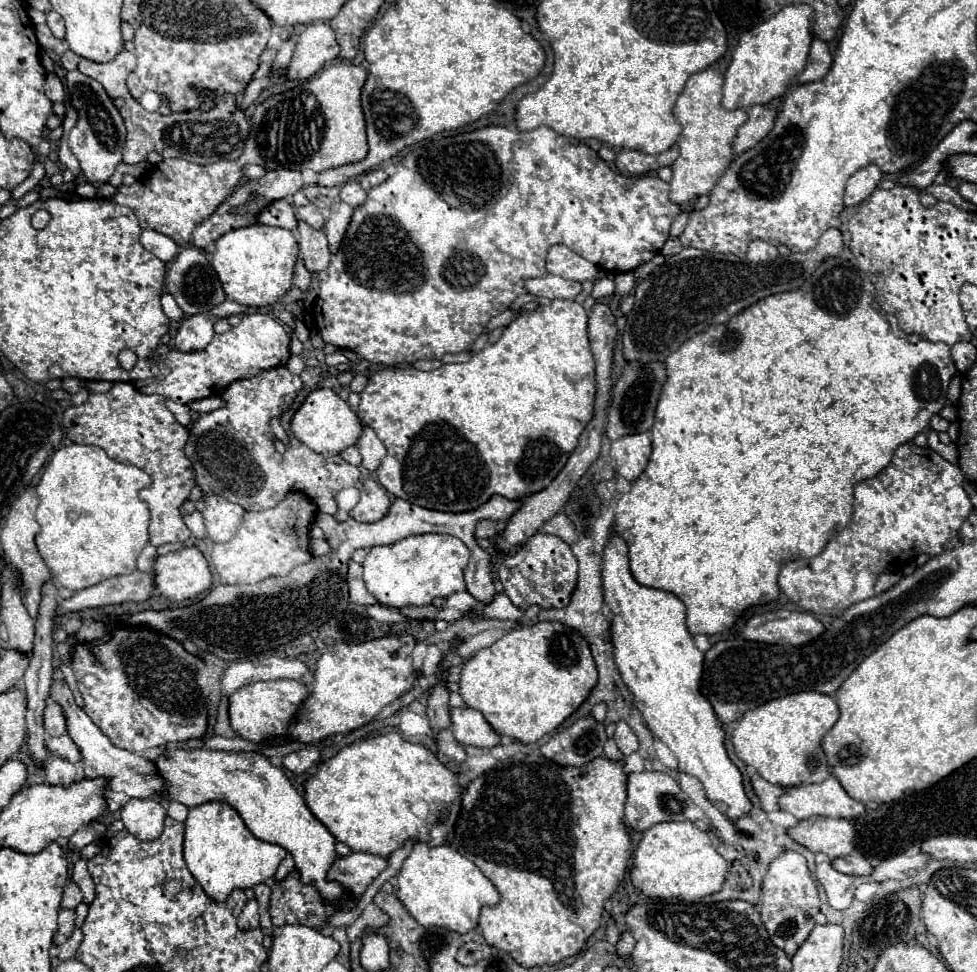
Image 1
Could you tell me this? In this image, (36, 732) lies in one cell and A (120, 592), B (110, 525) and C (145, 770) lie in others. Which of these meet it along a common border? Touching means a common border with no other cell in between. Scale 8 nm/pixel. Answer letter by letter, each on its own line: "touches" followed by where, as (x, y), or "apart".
A: touches (56, 606)
B: touches (56, 582)
C: touches (50, 686)

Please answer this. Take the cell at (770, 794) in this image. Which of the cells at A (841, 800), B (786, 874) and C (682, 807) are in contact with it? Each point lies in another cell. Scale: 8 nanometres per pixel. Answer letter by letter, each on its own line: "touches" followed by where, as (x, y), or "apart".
A: touches (780, 797)
B: apart
C: apart

